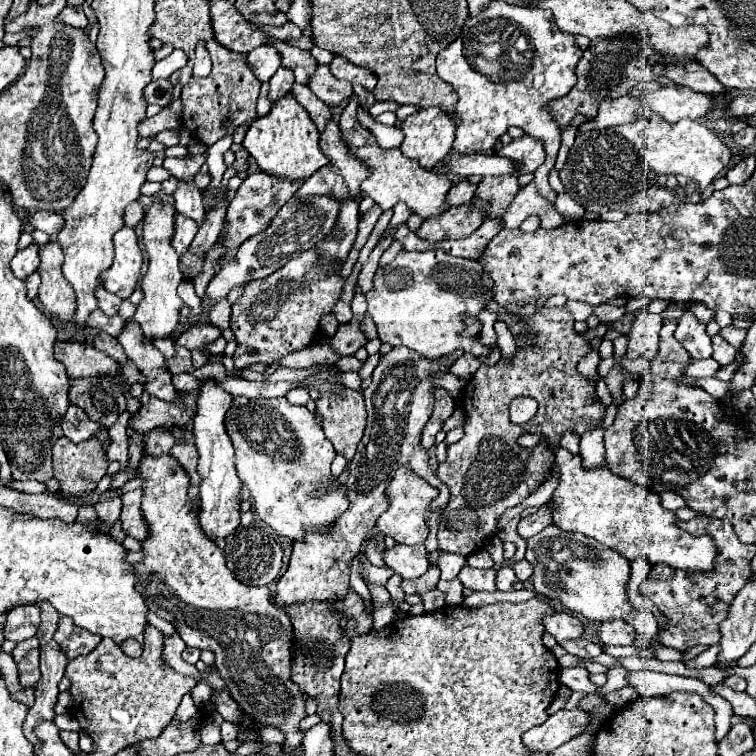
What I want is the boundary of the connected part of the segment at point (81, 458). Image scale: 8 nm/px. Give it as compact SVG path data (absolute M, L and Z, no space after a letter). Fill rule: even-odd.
M58 438L56 446L52 450L52 460L54 460L54 478L60 480L60 492L62 494L70 494L70 496L82 496L92 492L98 482L102 480L102 476L106 474L108 462L106 462L106 446L110 444L110 440L106 444L98 442L96 438L90 438L86 442L74 444L68 438Z

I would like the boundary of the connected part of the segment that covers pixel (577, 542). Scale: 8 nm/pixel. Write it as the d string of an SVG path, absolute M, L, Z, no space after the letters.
M548 526L548 530L542 530L540 534L532 536L526 540L526 560L534 566L534 590L538 594L544 594L550 602L560 602L564 604L570 612L580 614L588 618L590 622L602 624L610 620L628 620L638 614L638 610L628 602L628 578L630 578L630 562L620 556L616 550L596 542L590 536L584 534L574 534L574 532L564 532L558 526Z

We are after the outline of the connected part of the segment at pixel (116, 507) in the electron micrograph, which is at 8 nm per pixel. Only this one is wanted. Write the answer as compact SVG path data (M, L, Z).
M110 498L110 500L102 500L94 504L96 514L106 522L106 526L102 528L102 532L108 532L108 526L112 526L118 518L120 518L120 510L122 510L122 502L120 498Z

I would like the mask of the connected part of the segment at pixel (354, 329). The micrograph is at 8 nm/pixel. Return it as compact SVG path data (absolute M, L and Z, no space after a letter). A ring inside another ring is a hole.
M352 316L350 322L340 324L336 336L332 336L330 346L342 354L342 356L352 356L358 348L362 348L368 342L368 336L362 332L362 320L364 316Z

